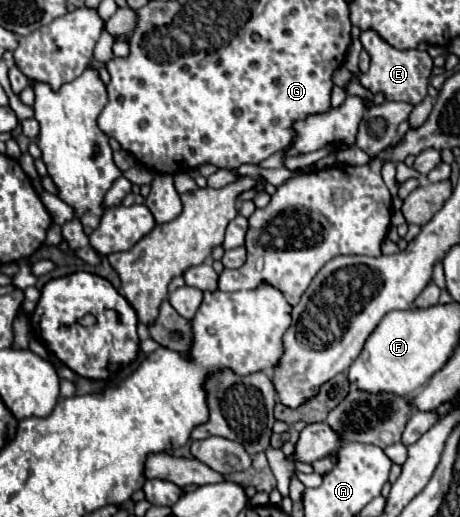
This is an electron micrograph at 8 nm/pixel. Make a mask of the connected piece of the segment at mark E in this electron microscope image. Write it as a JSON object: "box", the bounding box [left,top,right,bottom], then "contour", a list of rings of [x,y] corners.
{"box":[357,29,433,105],"contour":[[[373,29],[361,31],[359,39],[361,39],[365,51],[371,55],[369,71],[357,73],[359,83],[363,87],[367,87],[371,93],[377,93],[377,91],[385,93],[387,101],[405,101],[411,105],[417,105],[419,101],[423,101],[423,97],[427,95],[429,77],[431,77],[431,69],[433,69],[433,59],[427,51],[419,51],[419,49],[399,51],[399,49],[391,47],[385,39],[381,39],[379,33]]]}

